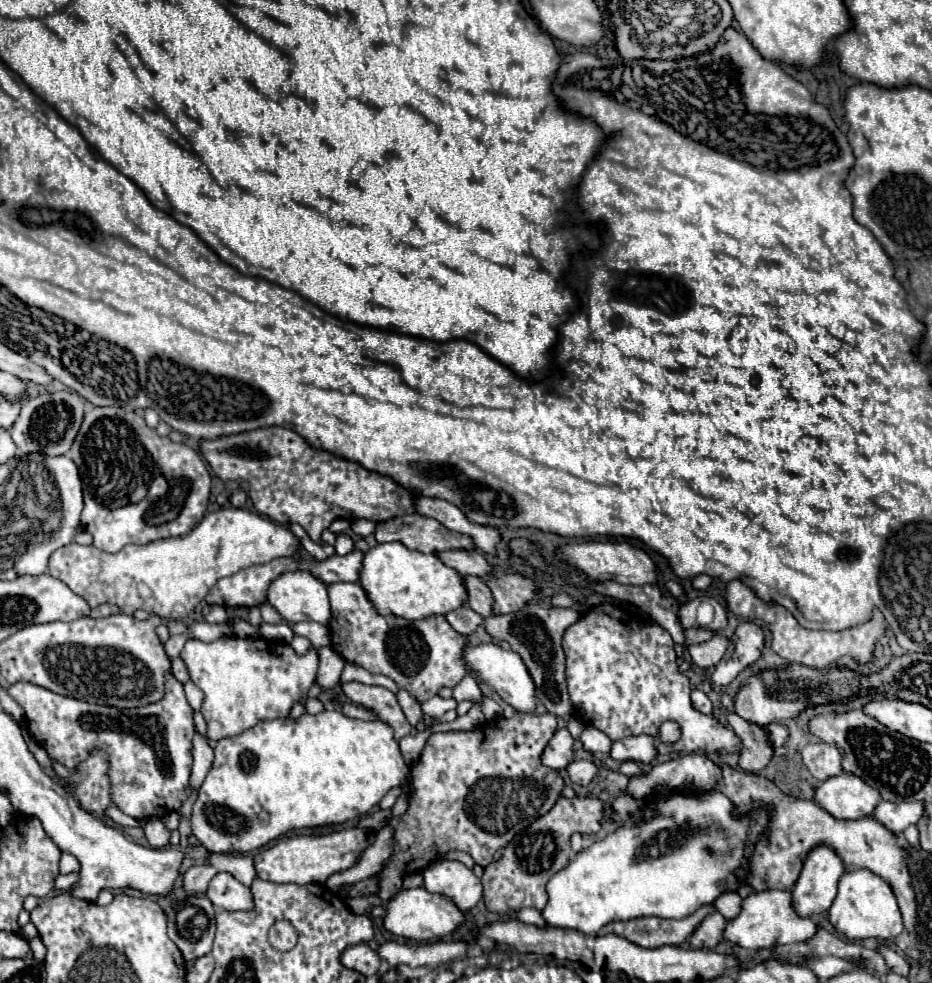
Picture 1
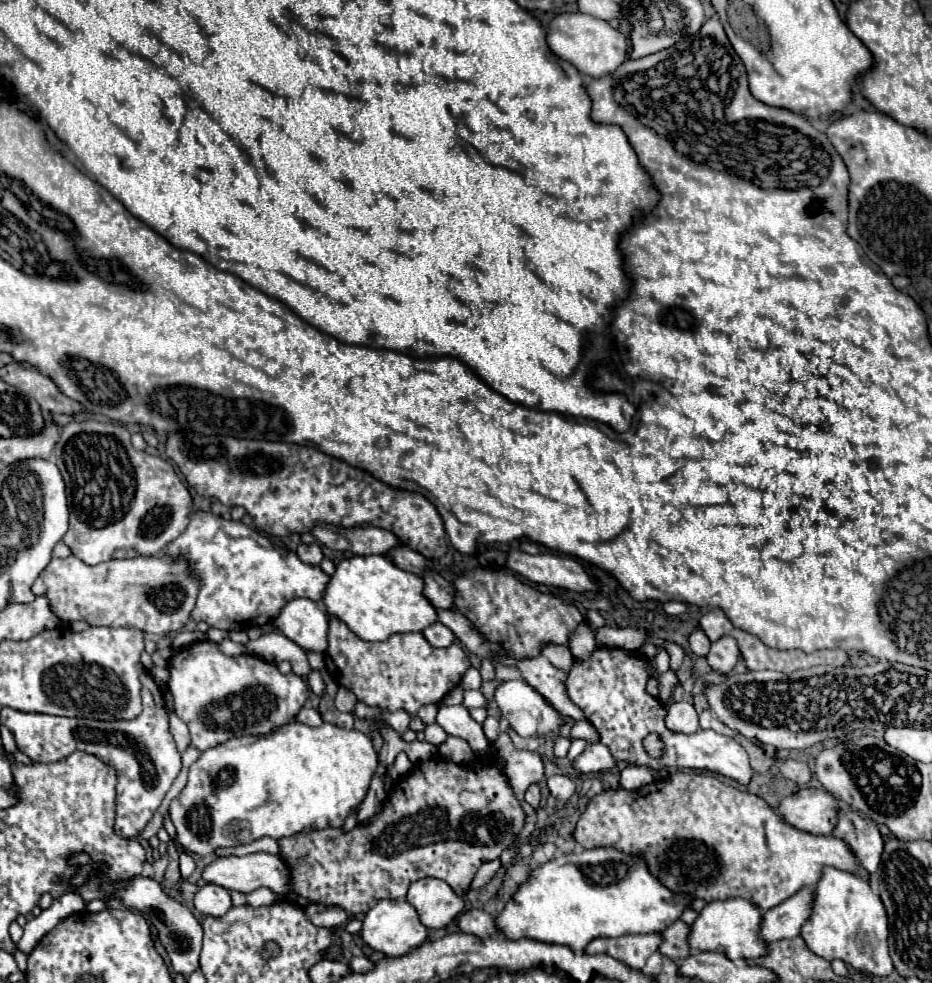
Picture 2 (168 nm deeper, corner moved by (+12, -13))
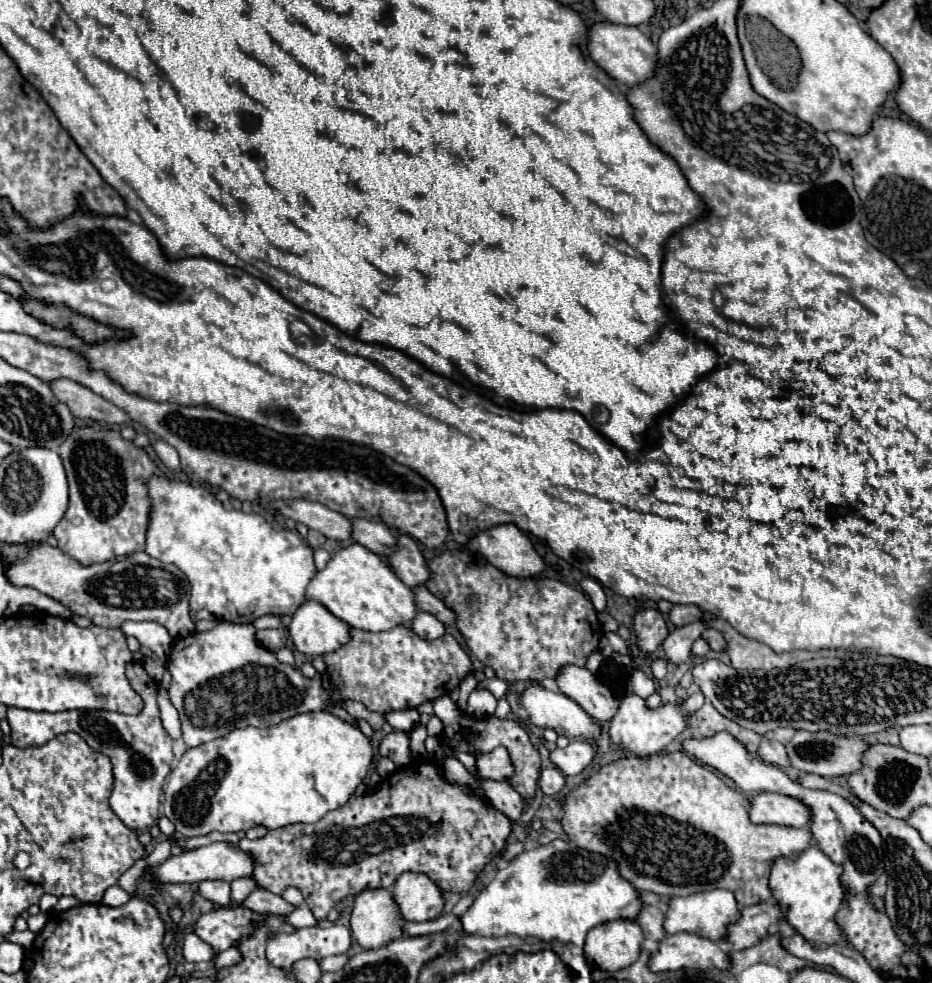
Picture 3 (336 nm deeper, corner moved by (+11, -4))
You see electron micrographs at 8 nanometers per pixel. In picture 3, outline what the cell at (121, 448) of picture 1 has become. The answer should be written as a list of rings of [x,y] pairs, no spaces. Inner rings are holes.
[[[73,426],[69,436],[59,448],[67,480],[69,480],[69,508],[63,520],[53,530],[53,536],[59,540],[59,548],[79,560],[81,564],[97,564],[117,556],[127,556],[141,552],[145,548],[145,534],[149,528],[151,502],[147,494],[147,480],[151,476],[165,476],[155,460],[143,450],[137,448],[131,440],[125,440],[119,430],[103,426]]]

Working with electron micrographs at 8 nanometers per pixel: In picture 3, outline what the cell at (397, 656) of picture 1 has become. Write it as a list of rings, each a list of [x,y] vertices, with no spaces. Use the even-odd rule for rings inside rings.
[[[395,626],[387,632],[365,632],[351,628],[349,642],[339,650],[325,654],[331,684],[341,698],[357,700],[373,712],[417,708],[425,700],[449,694],[473,670],[471,658],[459,642],[445,634],[437,640],[423,640],[407,626]]]

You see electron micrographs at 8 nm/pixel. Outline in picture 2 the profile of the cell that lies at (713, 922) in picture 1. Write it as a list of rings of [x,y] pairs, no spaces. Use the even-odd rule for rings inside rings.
[[[674,921],[664,931],[660,931],[660,935],[662,935],[662,943],[660,943],[658,951],[662,955],[670,957],[676,963],[680,963],[680,959],[686,959],[690,955],[688,925],[684,921]]]

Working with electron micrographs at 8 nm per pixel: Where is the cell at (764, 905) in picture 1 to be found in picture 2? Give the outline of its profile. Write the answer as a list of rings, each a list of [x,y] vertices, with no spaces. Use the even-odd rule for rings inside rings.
[[[718,899],[708,903],[696,917],[696,921],[690,925],[688,945],[690,949],[698,951],[720,951],[728,959],[756,959],[756,955],[764,955],[766,943],[760,939],[760,919],[762,911],[758,907],[752,907],[752,903],[744,899]]]

